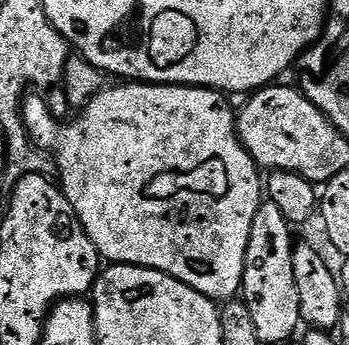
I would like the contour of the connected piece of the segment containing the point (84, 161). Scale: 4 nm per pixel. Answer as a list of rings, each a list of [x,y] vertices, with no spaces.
[[[125,81],[122,87],[106,86],[84,107],[70,123],[60,123],[53,116],[53,111],[32,93],[24,96],[20,104],[21,115],[25,118],[25,128],[29,130],[30,140],[38,148],[53,154],[57,162],[57,171],[61,174],[59,186],[61,191],[71,201],[87,237],[97,247],[102,260],[114,263],[130,263],[132,267],[150,267],[156,271],[167,273],[179,281],[183,281],[191,289],[203,293],[214,301],[228,301],[240,292],[243,281],[243,269],[247,257],[247,245],[251,237],[251,225],[255,221],[255,213],[263,202],[263,175],[249,151],[241,144],[237,134],[237,115],[229,108],[224,94],[212,91],[210,87],[183,87],[171,83],[142,83],[140,81]]]

